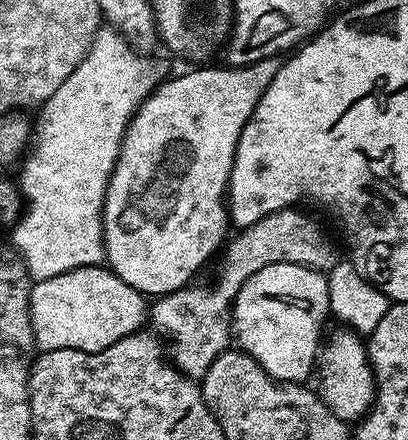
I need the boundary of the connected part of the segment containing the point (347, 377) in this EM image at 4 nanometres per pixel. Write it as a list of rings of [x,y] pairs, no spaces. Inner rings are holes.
[[[348,327],[338,330],[338,333],[333,333],[330,337],[328,334],[320,346],[319,360],[315,365],[315,389],[323,404],[336,417],[346,423],[357,423],[373,405],[373,368],[369,365],[366,342]]]

